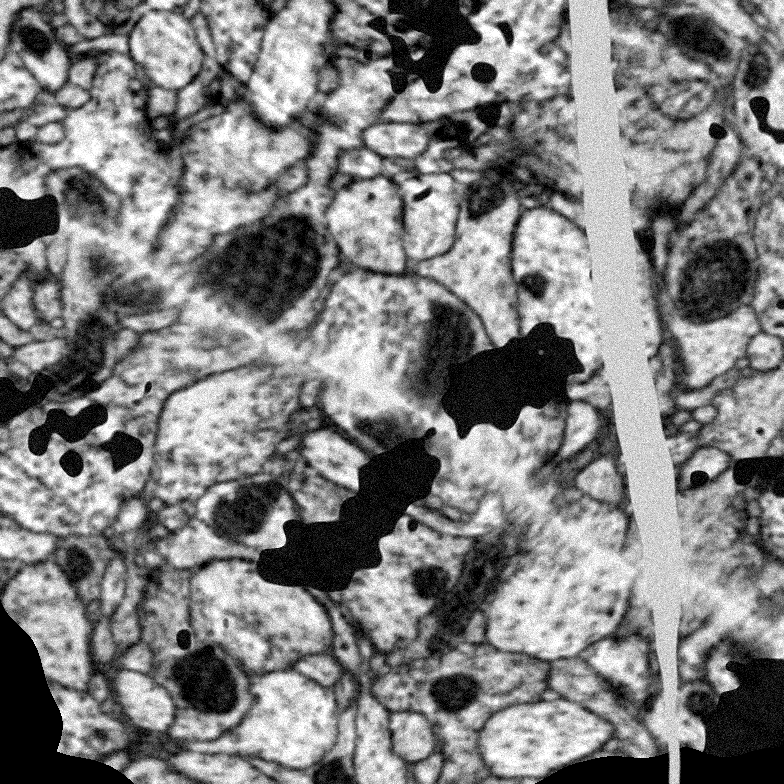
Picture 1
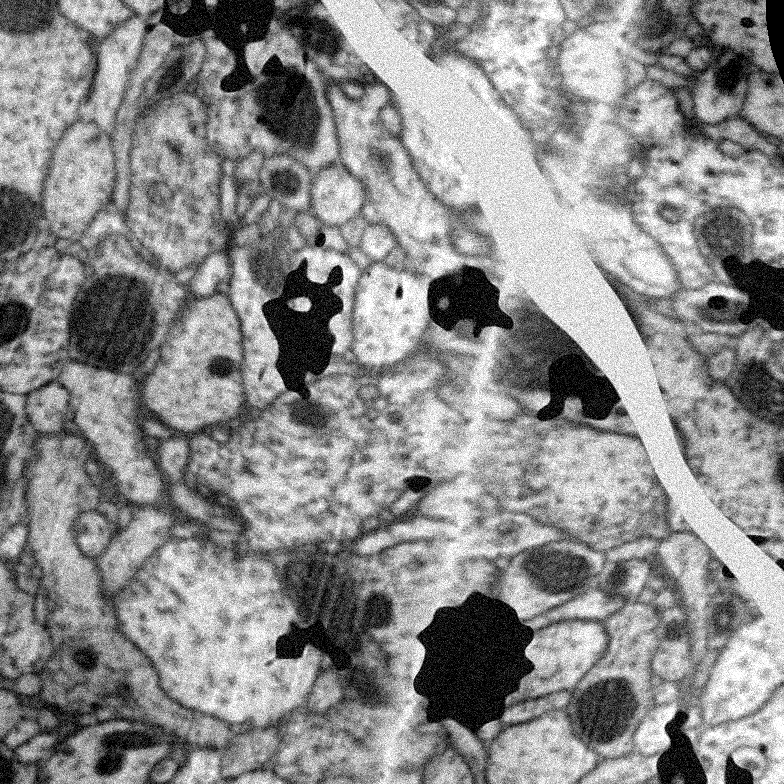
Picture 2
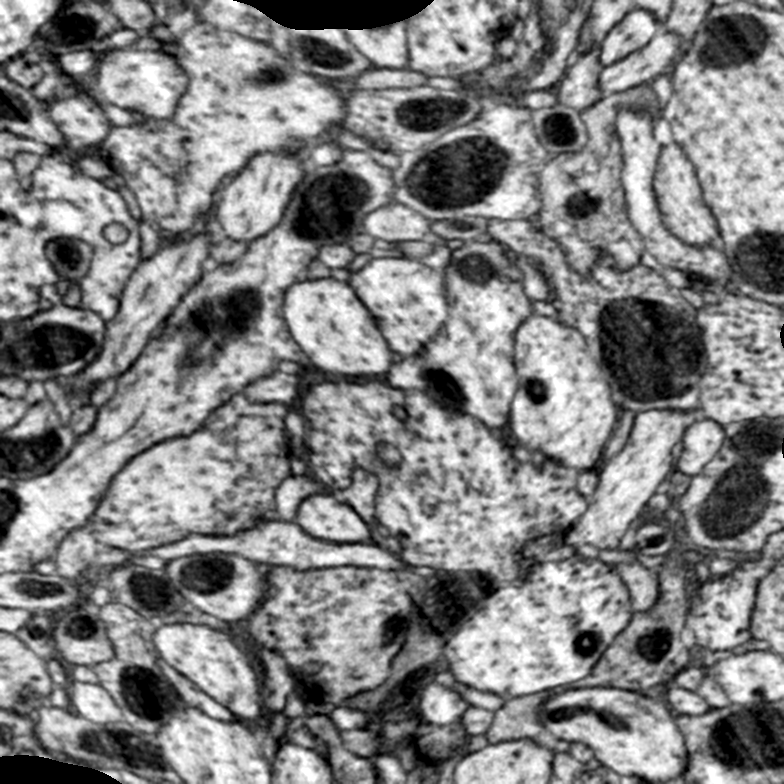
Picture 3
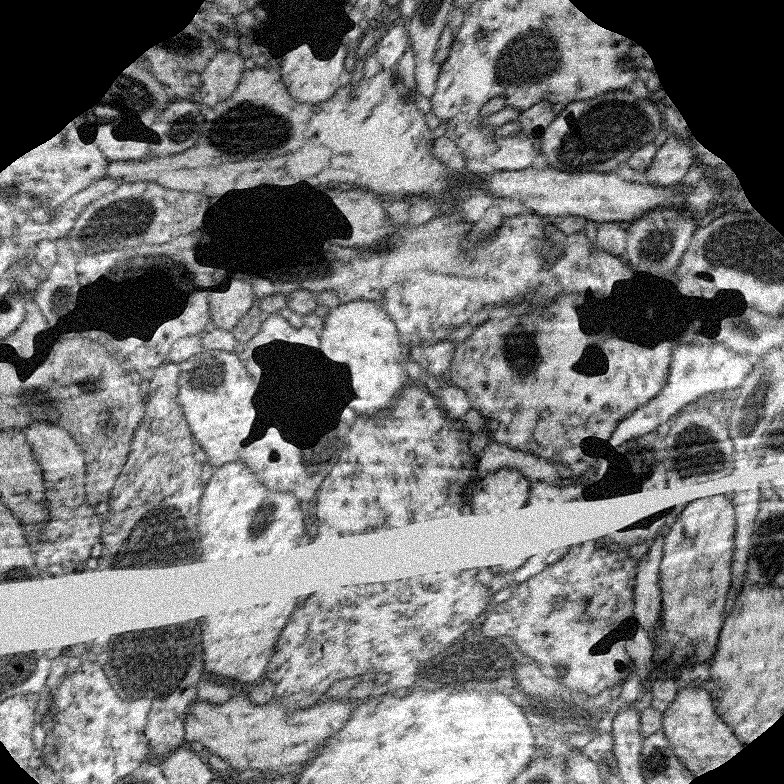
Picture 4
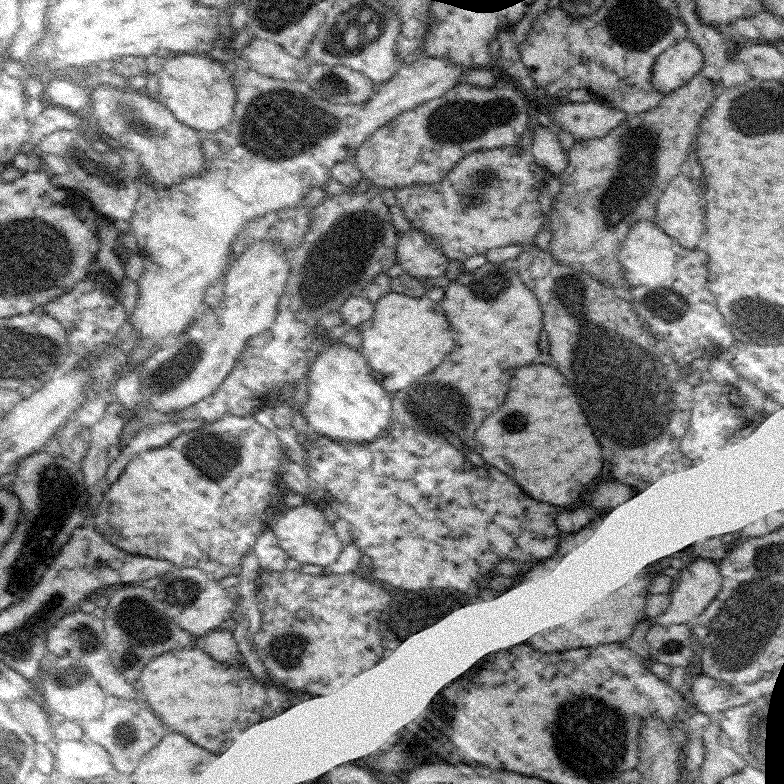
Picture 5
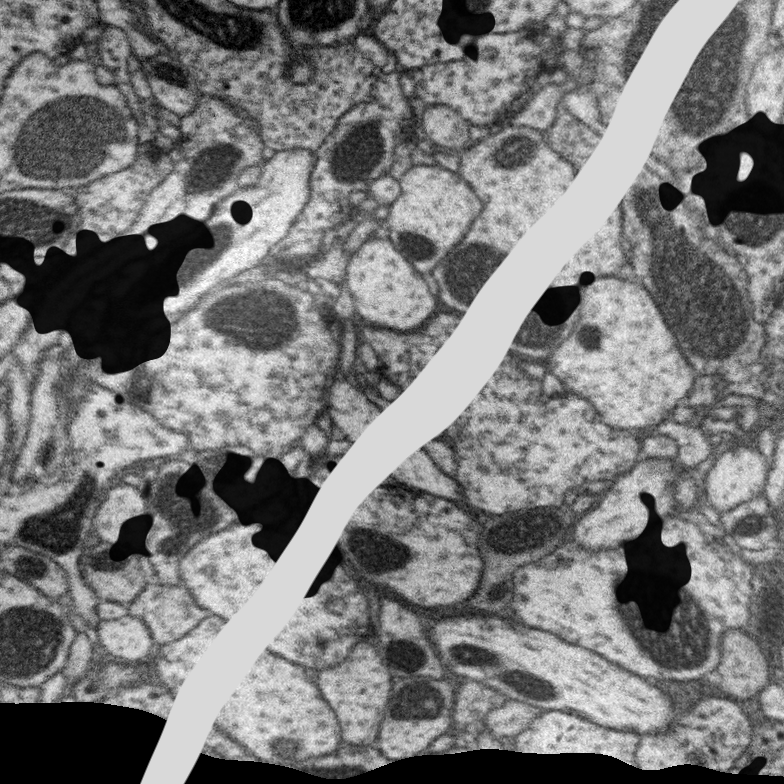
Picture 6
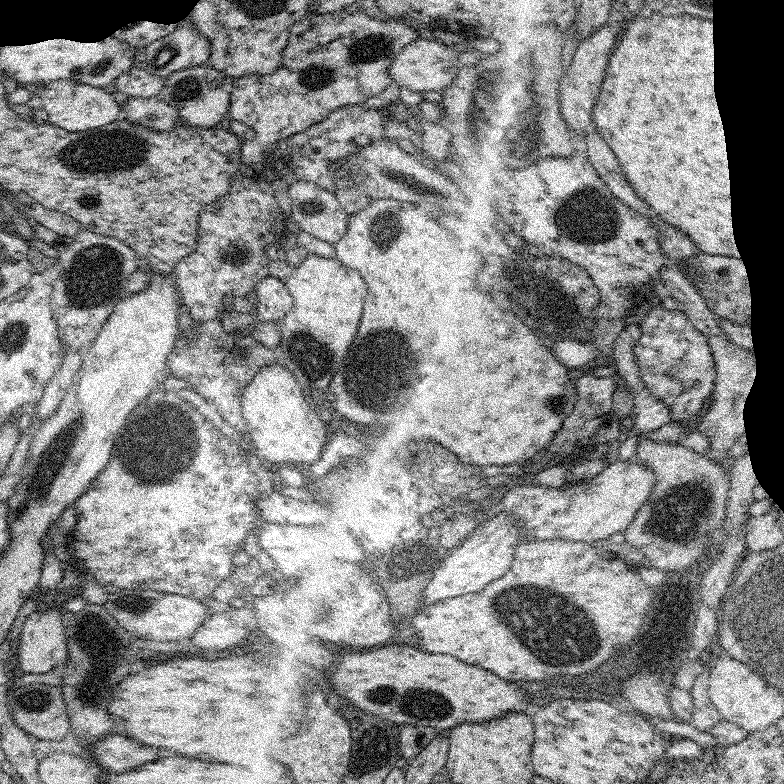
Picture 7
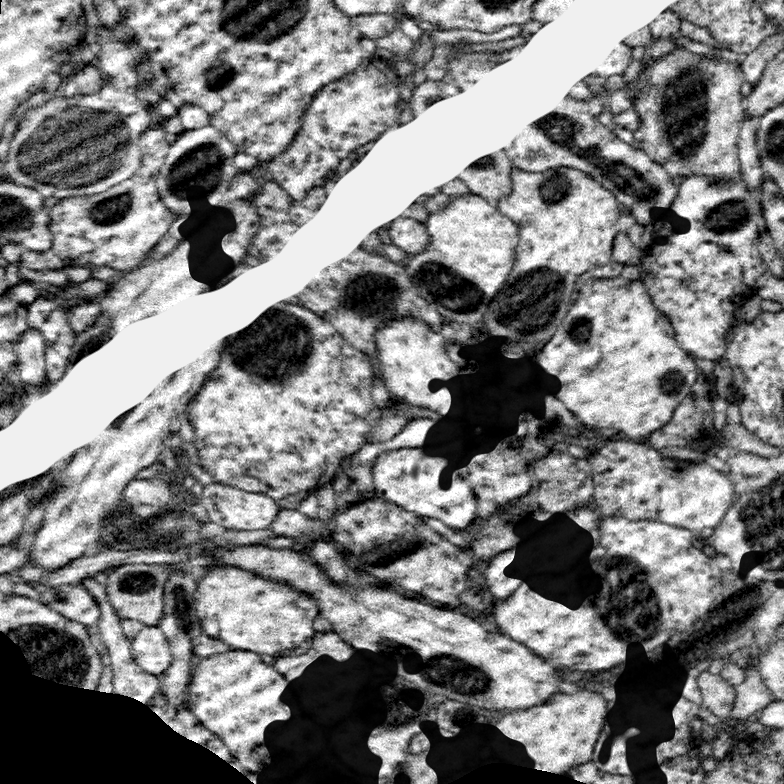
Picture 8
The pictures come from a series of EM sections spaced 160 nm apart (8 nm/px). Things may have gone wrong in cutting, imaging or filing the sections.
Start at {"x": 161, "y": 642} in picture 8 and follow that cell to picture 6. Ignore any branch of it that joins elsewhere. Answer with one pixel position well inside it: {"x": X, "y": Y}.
{"x": 126, "y": 638}

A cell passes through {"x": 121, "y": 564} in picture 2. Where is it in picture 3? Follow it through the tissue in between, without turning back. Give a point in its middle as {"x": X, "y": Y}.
{"x": 645, "y": 586}

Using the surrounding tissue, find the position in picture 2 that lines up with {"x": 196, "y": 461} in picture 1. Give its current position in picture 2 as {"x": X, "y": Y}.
{"x": 615, "y": 512}

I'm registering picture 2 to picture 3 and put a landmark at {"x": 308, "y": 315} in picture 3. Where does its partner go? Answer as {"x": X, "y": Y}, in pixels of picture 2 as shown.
{"x": 407, "y": 320}

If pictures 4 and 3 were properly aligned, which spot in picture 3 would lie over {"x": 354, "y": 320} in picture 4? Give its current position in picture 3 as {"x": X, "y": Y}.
{"x": 315, "y": 310}

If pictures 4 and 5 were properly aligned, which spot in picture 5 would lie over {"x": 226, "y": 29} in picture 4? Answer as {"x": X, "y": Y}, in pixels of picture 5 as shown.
{"x": 234, "y": 16}

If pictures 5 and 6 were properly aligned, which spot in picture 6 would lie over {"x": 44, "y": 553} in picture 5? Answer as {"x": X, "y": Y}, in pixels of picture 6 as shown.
{"x": 67, "y": 431}

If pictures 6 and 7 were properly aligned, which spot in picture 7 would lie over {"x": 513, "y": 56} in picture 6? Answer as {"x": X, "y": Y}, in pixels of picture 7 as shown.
{"x": 365, "y": 128}

